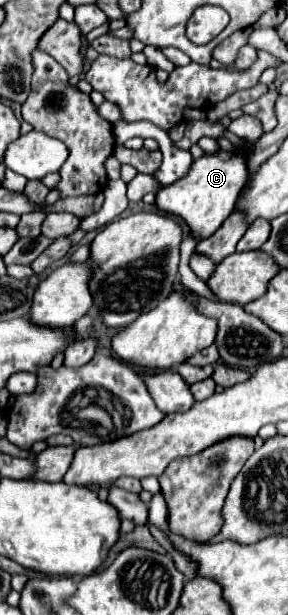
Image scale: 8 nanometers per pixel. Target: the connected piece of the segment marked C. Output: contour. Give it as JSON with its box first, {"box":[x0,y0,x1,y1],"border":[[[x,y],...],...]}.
{"box":[155,150,247,240],"border":[[[219,150],[217,154],[211,154],[211,156],[205,154],[191,164],[191,170],[187,172],[187,176],[183,176],[181,180],[157,192],[155,206],[165,214],[181,218],[189,226],[191,236],[197,240],[203,240],[203,238],[209,238],[233,212],[245,180],[247,180],[247,168],[239,152],[229,154]]]}

